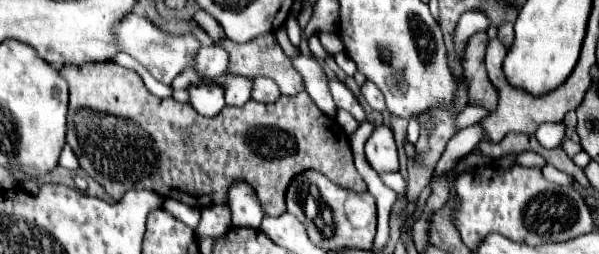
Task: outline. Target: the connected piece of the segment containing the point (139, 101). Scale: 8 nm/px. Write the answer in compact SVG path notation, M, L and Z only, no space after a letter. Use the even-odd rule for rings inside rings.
M64 63L58 71L70 85L66 141L78 157L80 167L100 183L114 201L118 201L128 189L152 189L164 197L204 209L208 205L226 203L228 185L234 179L244 179L256 189L264 213L278 217L286 213L288 185L296 175L310 169L324 173L332 183L344 189L358 193L366 191L366 185L356 171L348 139L340 139L340 133L336 133L336 121L326 117L306 91L294 97L282 95L270 105L248 101L244 107L224 107L220 115L208 119L198 115L190 105L152 95L136 71L116 63ZM248 155L256 155L256 159L248 167L242 167Z

